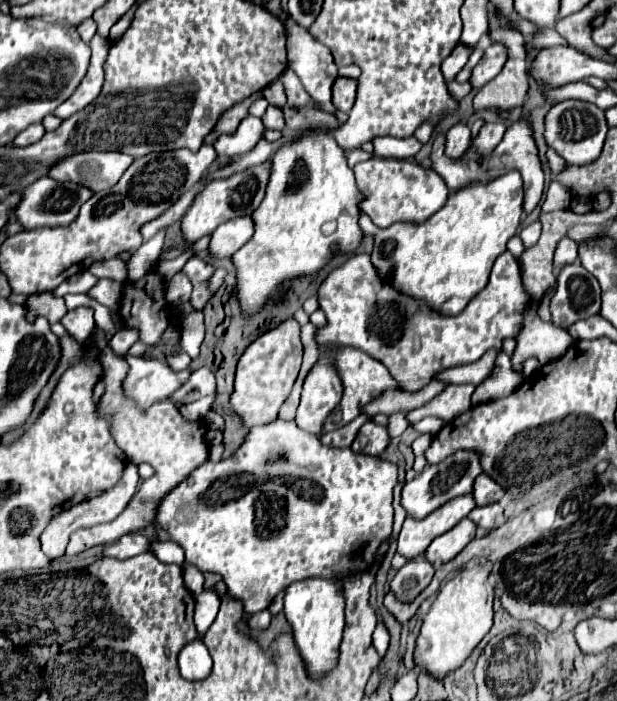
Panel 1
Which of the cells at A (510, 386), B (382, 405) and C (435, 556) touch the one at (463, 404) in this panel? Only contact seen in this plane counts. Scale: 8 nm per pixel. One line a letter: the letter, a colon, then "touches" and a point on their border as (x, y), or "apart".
A: touches (471, 396)
B: touches (430, 400)
C: apart

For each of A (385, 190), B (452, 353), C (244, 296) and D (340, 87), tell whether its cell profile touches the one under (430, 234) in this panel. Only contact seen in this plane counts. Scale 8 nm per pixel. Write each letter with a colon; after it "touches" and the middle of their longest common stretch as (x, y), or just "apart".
A: touches (407, 221)
B: touches (423, 299)
C: touches (359, 225)
D: apart

